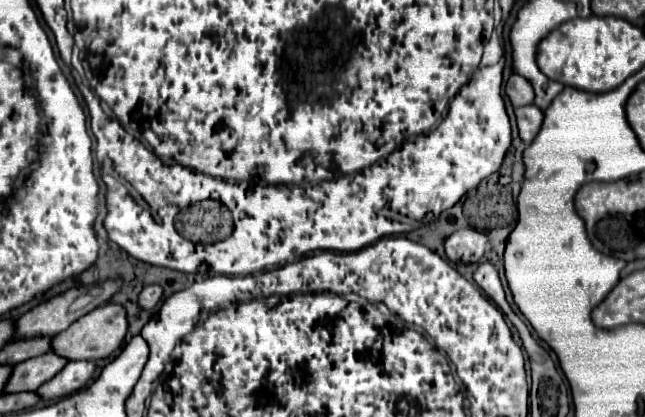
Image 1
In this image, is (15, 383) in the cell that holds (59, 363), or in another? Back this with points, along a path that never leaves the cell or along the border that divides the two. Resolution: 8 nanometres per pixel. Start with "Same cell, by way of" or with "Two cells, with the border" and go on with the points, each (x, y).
Same cell, by way of (34, 379)

